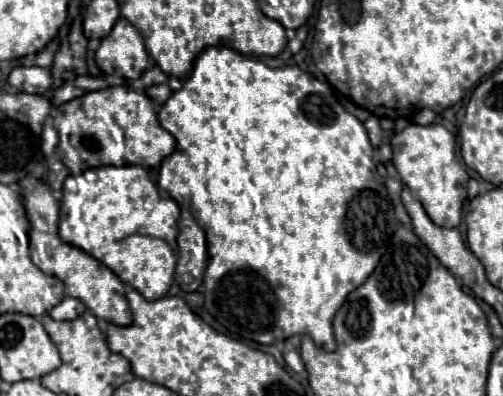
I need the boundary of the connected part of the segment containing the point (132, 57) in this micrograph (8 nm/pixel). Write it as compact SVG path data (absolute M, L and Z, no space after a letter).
M118 19L106 39L102 39L96 51L96 65L106 75L118 75L122 79L140 79L150 63L148 51L140 31L126 19Z

